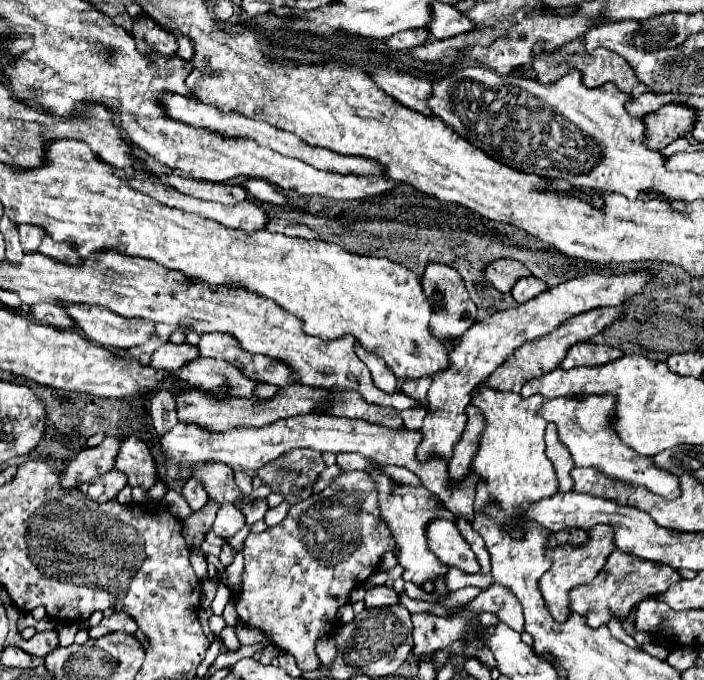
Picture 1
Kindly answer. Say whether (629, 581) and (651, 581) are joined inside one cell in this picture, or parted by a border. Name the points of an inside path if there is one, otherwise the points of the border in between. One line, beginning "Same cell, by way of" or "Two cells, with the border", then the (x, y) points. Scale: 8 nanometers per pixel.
Same cell, by way of (640, 581)

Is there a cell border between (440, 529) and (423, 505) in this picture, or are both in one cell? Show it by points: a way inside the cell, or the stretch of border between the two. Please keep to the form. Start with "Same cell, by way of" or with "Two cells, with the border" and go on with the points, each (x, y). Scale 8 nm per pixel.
Two cells, with the border (449, 567), (443, 564), (435, 556), (432, 549), (430, 549), (427, 531), (429, 524), (435, 520), (445, 519), (454, 521)

